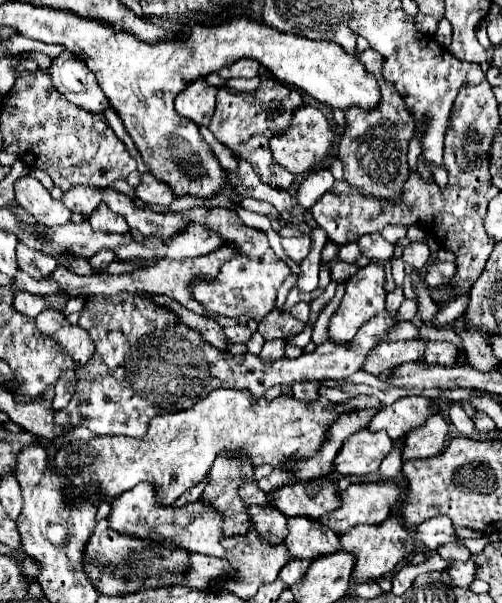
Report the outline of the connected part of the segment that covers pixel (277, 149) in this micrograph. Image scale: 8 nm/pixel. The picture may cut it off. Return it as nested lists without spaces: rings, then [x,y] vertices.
[[[311,106],[297,110],[283,138],[271,140],[271,152],[275,162],[293,174],[307,174],[315,170],[325,160],[325,156],[331,152],[333,146],[335,146],[335,130],[329,126],[327,118],[317,108],[311,108]]]

